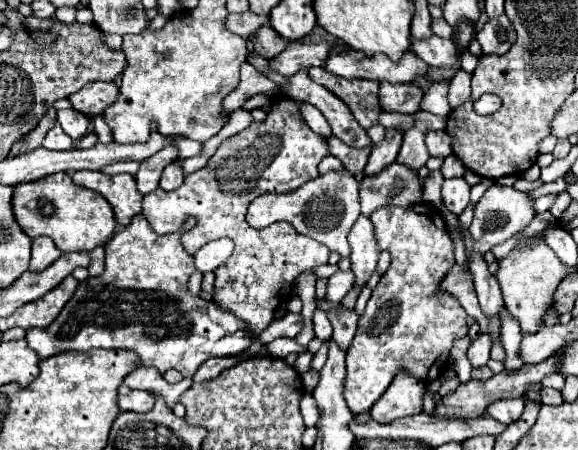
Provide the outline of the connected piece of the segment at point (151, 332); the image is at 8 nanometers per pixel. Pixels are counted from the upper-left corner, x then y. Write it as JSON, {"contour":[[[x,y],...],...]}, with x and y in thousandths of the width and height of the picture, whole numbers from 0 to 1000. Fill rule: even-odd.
{"contour":[[[239,476],[228,484],[228,498],[211,507],[194,524],[183,547],[183,600],[173,618],[152,618],[138,627],[125,667],[111,680],[97,716],[83,729],[48,733],[48,769],[69,791],[83,796],[104,782],[152,782],[159,773],[197,773],[197,778],[228,778],[242,791],[242,813],[266,813],[284,831],[301,818],[315,836],[332,840],[343,813],[367,791],[412,791],[436,769],[436,742],[415,707],[381,689],[370,671],[356,671],[346,658],[332,658],[322,640],[322,600],[336,596],[336,573],[315,551],[311,520],[273,524],[256,489]]]}

